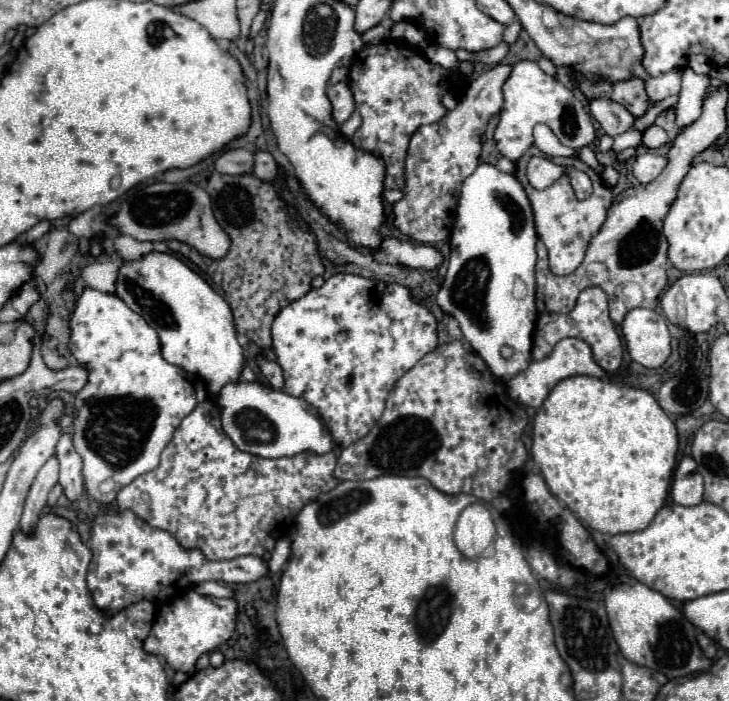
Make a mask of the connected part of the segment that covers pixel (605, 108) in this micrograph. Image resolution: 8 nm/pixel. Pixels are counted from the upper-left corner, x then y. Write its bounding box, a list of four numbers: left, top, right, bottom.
[590,99,634,137]

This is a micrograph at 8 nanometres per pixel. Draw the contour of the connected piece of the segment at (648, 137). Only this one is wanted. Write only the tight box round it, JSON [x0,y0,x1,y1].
[642,125,668,151]

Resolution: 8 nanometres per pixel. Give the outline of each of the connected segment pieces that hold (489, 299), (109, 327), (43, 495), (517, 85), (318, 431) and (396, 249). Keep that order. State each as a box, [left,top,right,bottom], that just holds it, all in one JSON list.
[[436,163,536,381],[68,289,208,505],[20,455,58,533],[494,61,596,161],[214,381,334,457],[374,237,442,269]]

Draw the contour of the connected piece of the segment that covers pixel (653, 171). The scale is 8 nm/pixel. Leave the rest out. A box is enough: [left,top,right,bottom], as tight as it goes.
[632,153,667,185]

